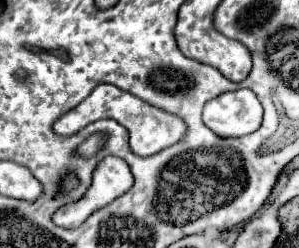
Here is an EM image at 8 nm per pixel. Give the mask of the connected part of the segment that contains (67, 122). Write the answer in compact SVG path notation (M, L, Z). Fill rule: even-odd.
M99 85L97 89L93 89L93 93L85 99L85 105L77 105L75 109L67 111L65 115L61 115L55 123L53 123L53 131L57 135L71 135L77 133L79 129L83 129L85 125L97 121L97 119L115 119L117 123L121 123L127 131L129 131L129 141L131 141L131 149L135 149L137 155L141 157L149 157L165 147L175 145L177 141L181 141L181 137L185 135L187 127L183 121L179 121L179 117L165 113L163 109L157 109L145 101L141 101L139 97L115 87L115 85Z

